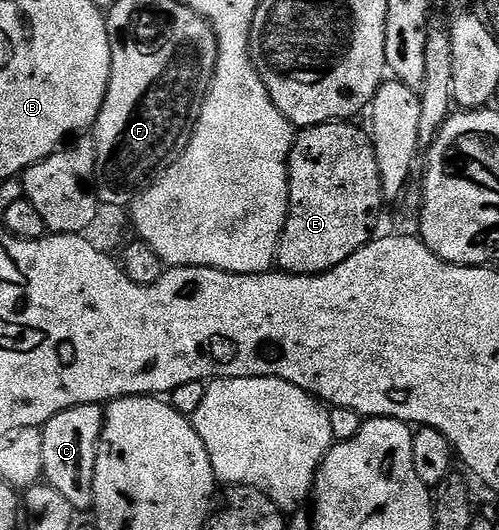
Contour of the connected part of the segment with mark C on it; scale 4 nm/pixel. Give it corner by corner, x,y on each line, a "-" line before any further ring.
80,404
76,408
68,408
64,412
52,416
52,420
48,420
45,426
41,427
44,436
44,468
42,469
42,476
45,485
56,488
56,492
60,492
60,496
64,496
64,500
68,500
68,504
72,504
75,511
78,512
82,512
82,510
89,511
94,504
96,452
100,444
105,419
106,411
101,405

